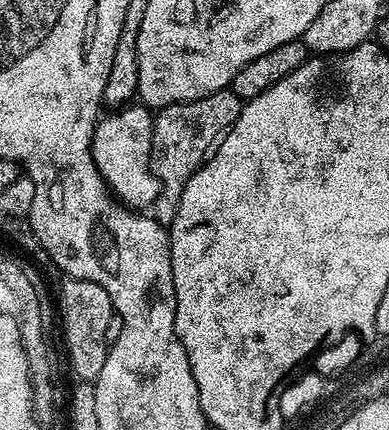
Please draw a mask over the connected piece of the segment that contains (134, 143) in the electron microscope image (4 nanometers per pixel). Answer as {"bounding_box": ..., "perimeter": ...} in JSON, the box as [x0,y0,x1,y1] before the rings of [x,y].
{"bounding_box":[91,104,159,207],"perimeter":[[[127,104],[107,113],[95,123],[91,141],[91,158],[95,162],[95,168],[101,172],[112,194],[124,207],[154,207],[159,191],[159,179],[151,169],[151,141],[155,123],[152,111],[142,104]]]}

